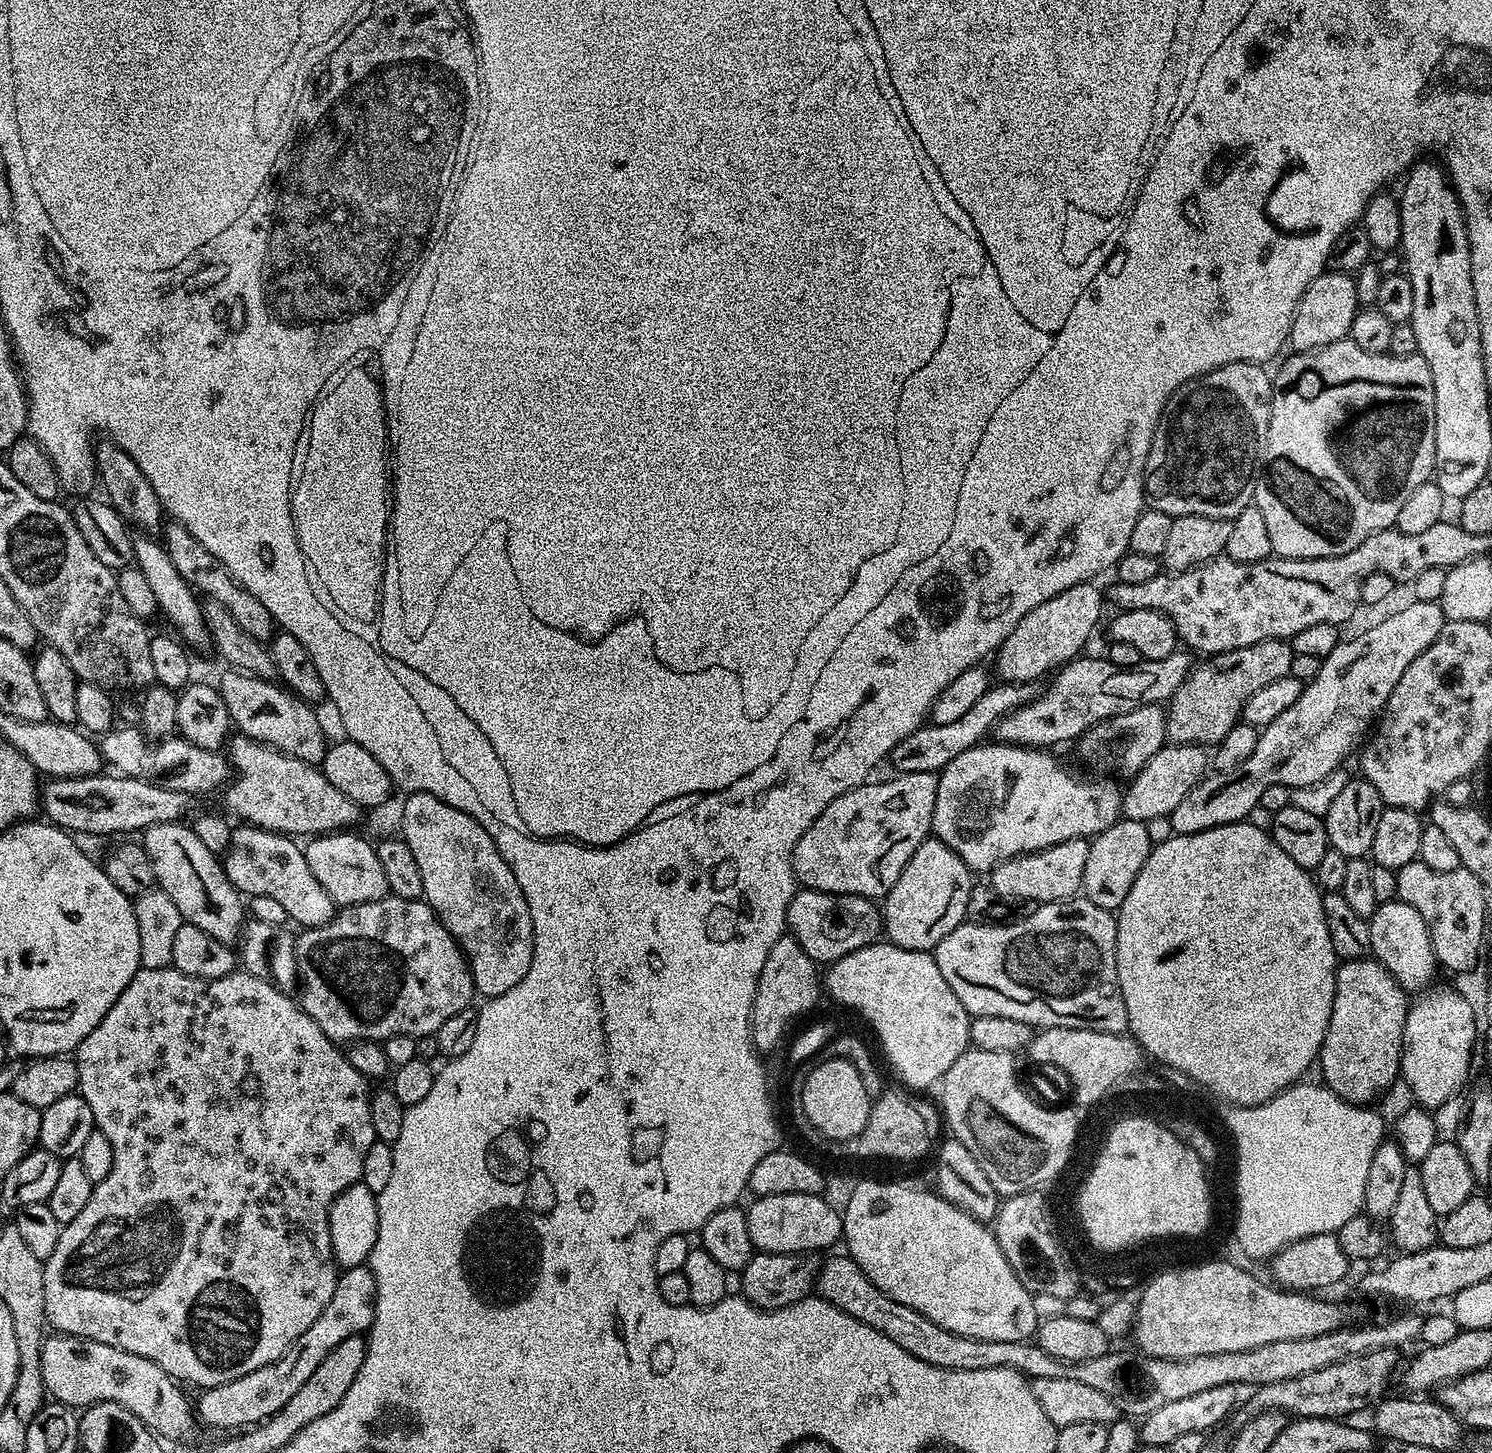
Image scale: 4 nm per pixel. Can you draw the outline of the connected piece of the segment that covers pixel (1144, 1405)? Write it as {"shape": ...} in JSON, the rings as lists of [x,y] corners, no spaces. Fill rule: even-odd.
{"shape":[[[847,1254],[832,1256],[825,1264],[823,1261],[819,1265],[814,1288],[820,1299],[850,1314],[850,1318],[866,1322],[870,1330],[886,1334],[886,1338],[890,1338],[890,1342],[898,1342],[898,1346],[902,1346],[906,1354],[914,1354],[914,1358],[922,1358],[922,1362],[930,1362],[930,1366],[959,1372],[1013,1368],[1027,1376],[1029,1381],[1038,1378],[1074,1378],[1074,1382],[1083,1382],[1093,1390],[1106,1394],[1106,1398],[1110,1398],[1110,1402],[1114,1402],[1114,1406],[1128,1418],[1149,1416],[1169,1402],[1190,1398],[1201,1390],[1211,1390],[1213,1386],[1259,1386],[1282,1382],[1298,1378],[1302,1374],[1310,1374],[1314,1370],[1322,1370],[1322,1366],[1334,1366],[1343,1360],[1370,1354],[1374,1350],[1400,1350],[1403,1349],[1403,1344],[1420,1340],[1422,1321],[1420,1316],[1398,1316],[1385,1324],[1366,1324],[1362,1328],[1345,1326],[1330,1334],[1318,1334],[1314,1338],[1294,1338],[1294,1342],[1270,1342],[1254,1350],[1206,1354],[1189,1360],[1163,1360],[1137,1354],[1135,1351],[1132,1353],[1110,1350],[1102,1354],[1102,1358],[1088,1358],[1086,1362],[1068,1364],[1065,1360],[1046,1354],[1046,1350],[1042,1350],[1042,1346],[1032,1340],[990,1342],[986,1338],[970,1338],[954,1334],[950,1330],[942,1330],[942,1326],[918,1314],[918,1310],[910,1310],[910,1306],[902,1306],[902,1302],[878,1290],[878,1286],[874,1286],[870,1278],[862,1274],[858,1262],[854,1262]]]}

